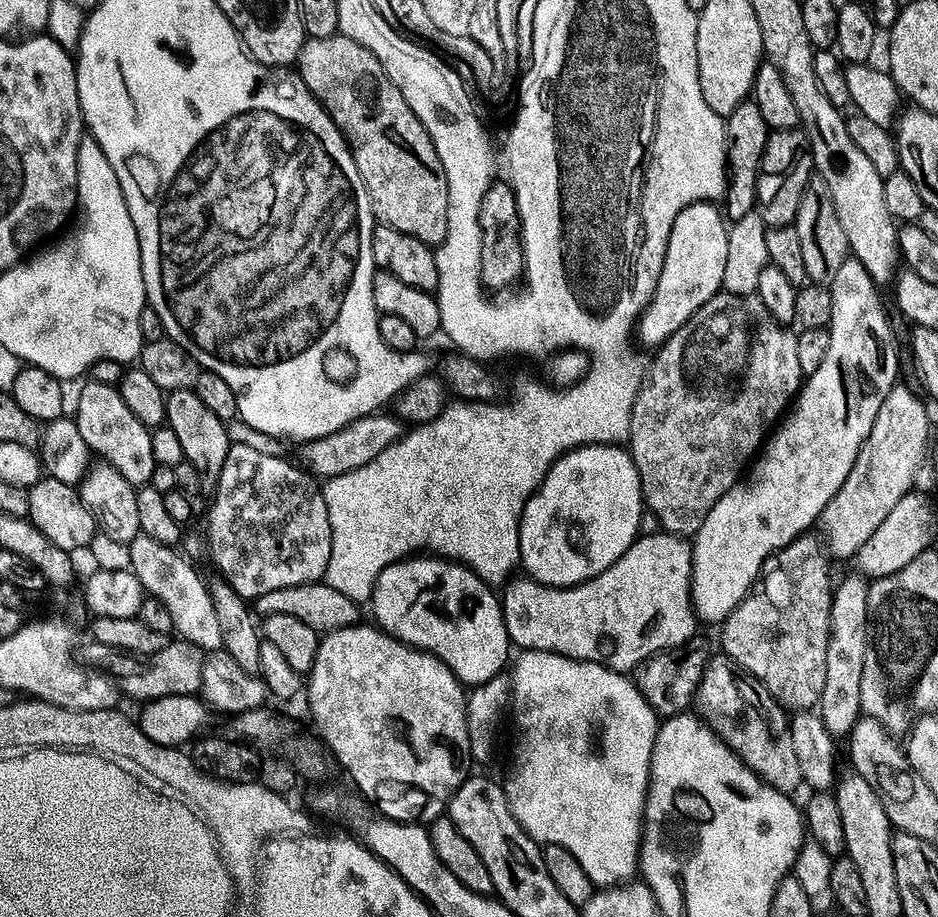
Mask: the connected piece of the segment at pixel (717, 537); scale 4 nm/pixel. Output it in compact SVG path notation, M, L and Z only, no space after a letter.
M848 258L843 261L838 274L834 274L830 287L832 289L834 308L830 314L830 322L827 327L830 346L826 346L826 358L822 358L822 366L818 366L818 370L814 370L803 381L802 387L795 397L794 407L791 409L791 412L793 411L792 417L788 421L785 419L765 439L762 447L759 449L758 455L755 457L754 463L747 469L746 475L734 487L726 490L726 494L722 494L722 498L718 498L718 502L714 502L714 510L710 510L710 514L706 514L706 522L702 522L702 526L697 530L694 539L691 541L692 606L696 610L697 617L703 623L704 620L708 624L716 625L723 622L743 602L745 596L752 591L760 575L762 566L766 562L766 558L774 555L779 548L785 548L792 540L797 540L800 536L805 535L811 529L808 527L811 524L815 525L819 521L820 515L824 512L824 507L830 502L830 498L834 498L834 494L840 489L842 482L846 482L846 474L850 474L850 470L854 466L854 458L858 454L862 442L870 434L870 426L874 426L874 418L878 414L878 410L882 406L886 394L897 383L896 344L892 341L892 328L888 325L888 316L884 313L883 306L880 305L880 296L878 293L872 292L872 287L874 287L872 275L855 258Z

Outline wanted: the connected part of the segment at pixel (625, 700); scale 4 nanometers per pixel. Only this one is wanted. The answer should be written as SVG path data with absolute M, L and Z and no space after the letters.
M529 648L519 653L520 657L515 660L510 668L510 683L512 686L512 702L510 705L511 715L516 715L516 753L512 756L512 769L508 772L508 780L503 781L504 793L510 802L510 810L514 814L514 818L518 818L518 822L525 828L534 839L540 843L557 844L566 850L570 850L570 854L574 854L574 858L578 858L578 862L582 866L582 870L586 870L586 874L590 878L590 882L594 886L619 885L631 881L637 875L638 865L640 863L640 838L642 835L642 825L644 822L644 802L648 799L648 781L652 771L652 751L654 750L654 742L656 741L656 733L658 731L658 717L652 711L652 707L648 705L642 698L642 694L638 694L635 684L623 672L615 672L612 668L606 667L604 664L596 664L593 660L571 660L568 656L559 656L556 652L547 652L546 650L534 650Z

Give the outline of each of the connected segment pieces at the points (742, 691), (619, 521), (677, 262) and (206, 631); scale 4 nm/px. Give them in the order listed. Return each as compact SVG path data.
M713 655L702 674L694 701L704 722L772 788L789 794L804 784L802 766L794 750L792 726L785 709L761 680L754 678L732 656Z
M586 444L560 456L549 466L549 472L546 474L543 482L537 487L536 492L525 502L525 508L521 512L520 522L520 564L528 572L531 579L537 580L539 584L549 584L551 588L572 588L575 584L586 582L602 570L609 568L622 554L626 554L628 547L636 541L638 535L639 514L646 508L646 505L640 495L640 479L638 470L634 466L631 455L627 451L623 452L623 447L613 446L611 444Z
M711 201L696 202L684 207L674 218L656 289L638 321L642 343L665 344L706 301L721 291L729 238L726 220L724 224L716 207Z
M135 536L132 543L128 545L130 550L130 562L132 563L130 571L142 582L147 595L158 598L166 605L166 610L170 610L172 627L177 637L194 642L198 647L205 650L216 650L222 645L222 630L218 626L218 614L214 614L214 602L209 585L204 584L204 580L176 553L177 549L170 544L154 542L154 538L145 536Z

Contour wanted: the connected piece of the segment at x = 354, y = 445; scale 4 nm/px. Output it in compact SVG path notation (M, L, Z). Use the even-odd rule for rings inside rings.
M373 414L363 416L346 426L342 430L334 430L334 434L326 434L322 438L303 441L299 445L299 463L313 477L329 480L342 474L350 474L350 470L358 470L358 466L366 466L366 462L374 462L382 450L386 450L395 440L399 440L404 435L405 425L395 416L380 416L384 414Z

